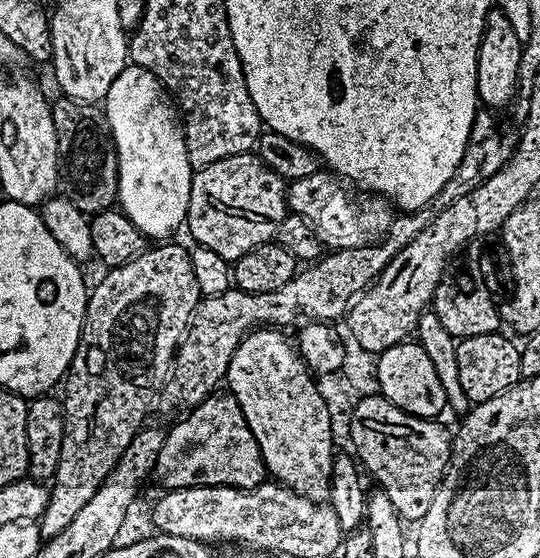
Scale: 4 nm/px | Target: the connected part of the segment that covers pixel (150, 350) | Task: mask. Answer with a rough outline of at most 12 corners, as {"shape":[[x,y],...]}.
{"shape":[[164,241],[91,288],[53,539],[116,468],[202,298]]}

